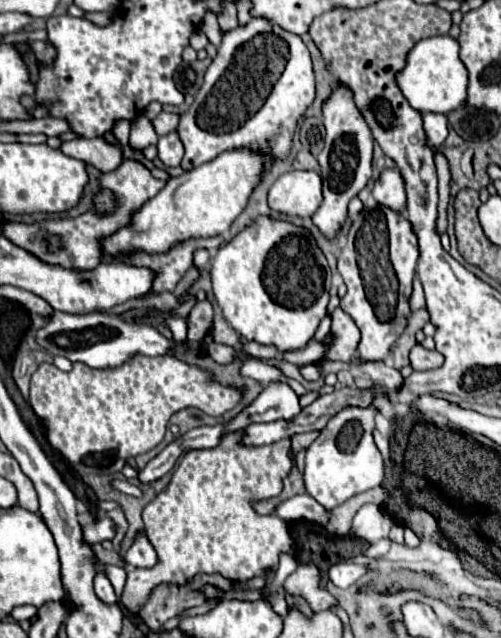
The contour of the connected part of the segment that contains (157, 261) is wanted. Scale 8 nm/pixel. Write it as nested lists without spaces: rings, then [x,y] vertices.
[[[210,237],[210,239],[190,239],[178,247],[172,247],[168,253],[158,253],[158,255],[146,255],[146,253],[136,253],[128,255],[124,261],[136,267],[148,267],[156,273],[152,291],[162,293],[162,291],[174,291],[182,275],[194,265],[192,255],[196,249],[218,249],[224,243],[222,237]]]

